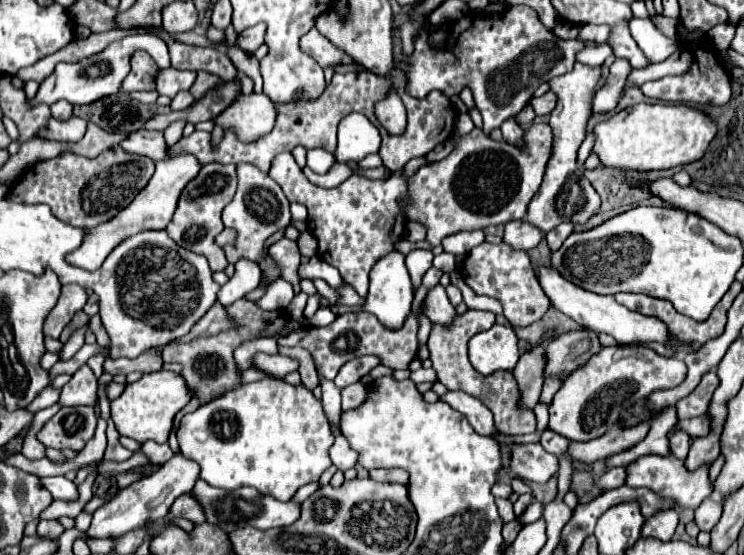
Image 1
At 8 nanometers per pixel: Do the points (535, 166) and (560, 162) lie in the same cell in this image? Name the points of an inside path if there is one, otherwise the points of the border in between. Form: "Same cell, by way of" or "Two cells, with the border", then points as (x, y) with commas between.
Two cells, with the border (524, 220), (527, 216), (531, 199), (533, 199), (543, 182), (545, 169), (552, 153), (553, 132), (548, 124)

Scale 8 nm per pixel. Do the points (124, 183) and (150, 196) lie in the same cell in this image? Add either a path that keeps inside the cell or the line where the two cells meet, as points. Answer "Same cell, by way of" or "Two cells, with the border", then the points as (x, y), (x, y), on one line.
Two cells, with the border (109, 220), (115, 217), (117, 213), (122, 212), (137, 196), (137, 193), (140, 193), (147, 186), (155, 172), (156, 162)

